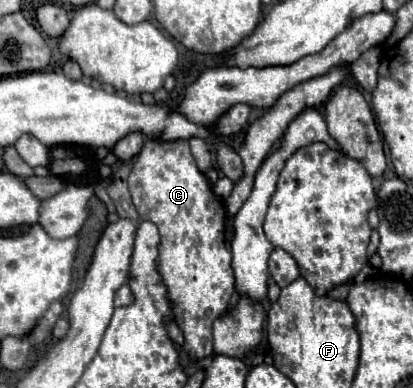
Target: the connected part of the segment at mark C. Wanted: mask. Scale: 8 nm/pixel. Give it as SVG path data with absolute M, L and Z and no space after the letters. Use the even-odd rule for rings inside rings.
M146 140L142 152L136 156L132 164L132 172L128 176L128 188L140 218L154 222L160 230L158 268L168 288L168 296L176 306L174 314L176 314L176 324L184 332L184 350L198 360L212 356L212 324L220 314L226 312L228 302L234 294L234 276L230 268L232 256L224 244L224 222L226 222L224 202L214 194L212 182L206 178L206 174L198 170L186 140L178 142Z

